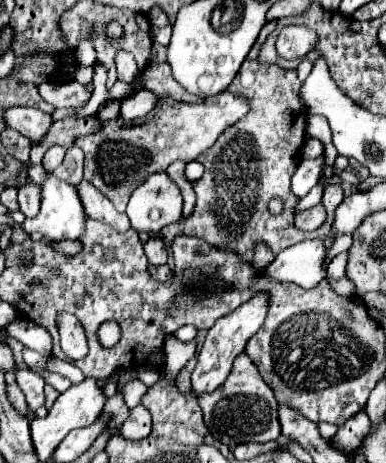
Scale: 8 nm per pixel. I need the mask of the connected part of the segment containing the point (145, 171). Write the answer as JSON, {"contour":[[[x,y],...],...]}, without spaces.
{"contour":[[[225,91],[221,95],[205,99],[205,103],[177,103],[171,97],[157,101],[155,109],[145,117],[125,121],[113,119],[103,121],[97,135],[85,135],[77,139],[77,147],[85,153],[85,179],[95,185],[119,213],[125,211],[125,205],[131,193],[153,173],[165,171],[173,161],[193,161],[199,153],[209,149],[217,137],[245,117],[249,105],[245,99]]]}

